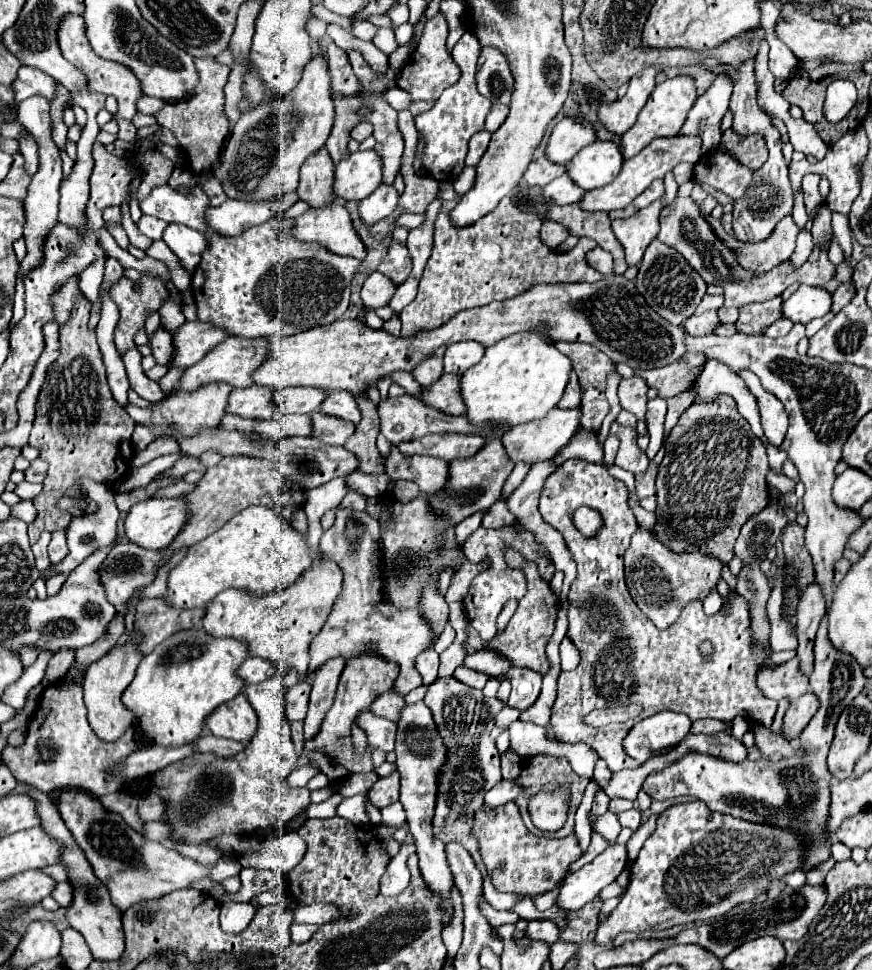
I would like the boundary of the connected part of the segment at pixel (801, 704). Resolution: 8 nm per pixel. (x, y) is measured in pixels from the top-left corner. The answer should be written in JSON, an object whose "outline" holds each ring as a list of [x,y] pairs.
{"outline":[[[810,690],[804,692],[798,700],[794,700],[784,718],[784,738],[786,740],[796,738],[814,716],[814,710],[818,710],[818,698],[814,698]]]}

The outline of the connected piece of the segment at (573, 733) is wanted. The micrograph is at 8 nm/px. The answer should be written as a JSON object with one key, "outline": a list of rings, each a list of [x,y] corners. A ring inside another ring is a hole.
{"outline":[[[580,458],[566,460],[550,476],[540,496],[540,514],[544,522],[562,532],[578,564],[578,576],[568,594],[568,636],[582,654],[578,668],[574,672],[560,672],[558,678],[558,698],[548,722],[558,740],[592,747],[608,762],[610,770],[620,772],[638,766],[622,748],[623,738],[634,723],[611,724],[597,729],[594,734],[594,728],[584,724],[584,717],[596,708],[636,702],[642,706],[640,718],[674,710],[684,712],[690,720],[716,718],[724,722],[740,714],[752,724],[770,728],[776,702],[756,688],[756,664],[762,662],[762,656],[750,642],[746,600],[730,588],[724,600],[726,612],[718,610],[708,616],[702,610],[702,602],[692,600],[670,628],[656,628],[654,622],[638,610],[624,582],[624,552],[630,546],[632,534],[638,530],[638,522],[627,503],[629,491],[624,482],[615,480],[603,465]],[[578,506],[596,508],[602,514],[602,530],[594,538],[582,536],[570,522]],[[704,640],[714,646],[710,658],[704,658],[698,648]]]}

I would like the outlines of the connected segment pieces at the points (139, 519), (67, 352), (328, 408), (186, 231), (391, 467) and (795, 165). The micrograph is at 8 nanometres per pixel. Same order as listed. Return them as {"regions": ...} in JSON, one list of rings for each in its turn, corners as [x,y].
{"regions":[[[[148,498],[130,508],[124,526],[130,542],[142,548],[158,550],[170,546],[170,542],[174,542],[174,538],[184,530],[184,524],[188,520],[190,520],[190,504],[186,498]]],[[[76,300],[70,322],[60,326],[60,356],[50,366],[46,382],[38,396],[30,446],[40,450],[40,458],[50,466],[42,482],[42,492],[32,500],[38,516],[32,524],[28,524],[30,544],[36,544],[38,536],[44,530],[54,532],[68,526],[72,514],[58,508],[58,502],[66,496],[68,488],[78,486],[80,492],[74,498],[84,500],[86,490],[80,484],[82,478],[92,478],[94,482],[110,486],[118,482],[126,474],[126,470],[130,470],[130,460],[134,456],[132,434],[136,422],[126,414],[122,406],[118,406],[116,398],[112,398],[110,394],[106,368],[96,344],[96,334],[86,326],[90,308],[90,302]]],[[[348,390],[344,392],[330,392],[326,396],[326,400],[322,402],[320,410],[324,414],[330,414],[330,416],[338,416],[338,418],[344,418],[352,424],[358,424],[362,414],[358,410],[358,404],[356,404],[356,396],[350,394]]],[[[170,224],[164,232],[164,242],[180,258],[186,272],[196,270],[200,262],[200,254],[206,248],[206,238],[200,232],[182,224]]],[[[394,448],[392,454],[384,458],[384,464],[390,480],[412,480],[426,496],[436,496],[440,490],[446,488],[446,482],[450,480],[448,462],[442,458],[430,456],[404,458],[398,452],[398,448]]],[[[808,160],[802,162],[792,162],[790,164],[790,184],[794,194],[798,194],[798,190],[802,188],[802,178],[808,174]]]]}

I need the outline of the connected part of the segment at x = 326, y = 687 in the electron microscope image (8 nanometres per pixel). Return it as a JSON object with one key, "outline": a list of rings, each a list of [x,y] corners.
{"outline":[[[332,658],[330,662],[324,662],[314,672],[310,706],[308,706],[308,714],[304,718],[304,740],[306,742],[318,734],[320,724],[332,706],[332,700],[336,694],[336,684],[338,684],[338,678],[342,674],[342,668],[344,668],[344,660]]]}

